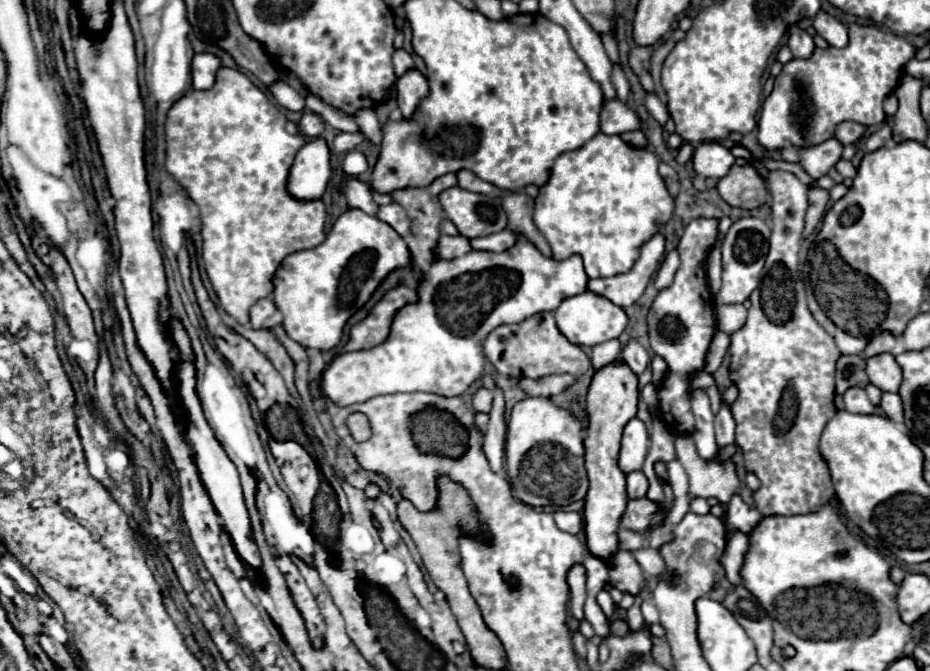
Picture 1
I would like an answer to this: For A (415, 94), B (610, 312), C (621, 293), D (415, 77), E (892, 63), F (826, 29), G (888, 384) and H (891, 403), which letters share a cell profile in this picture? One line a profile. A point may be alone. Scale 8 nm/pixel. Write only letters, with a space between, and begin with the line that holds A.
A D
B
C
E
F
G
H

